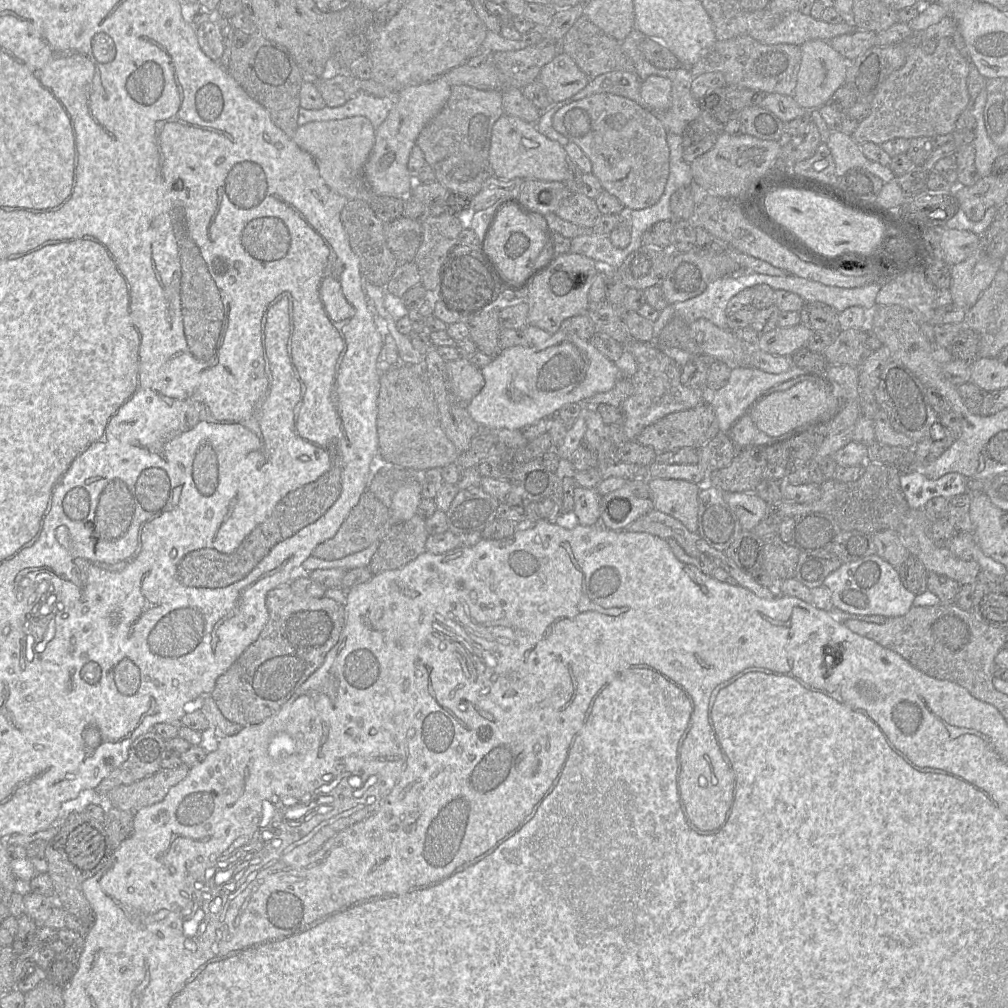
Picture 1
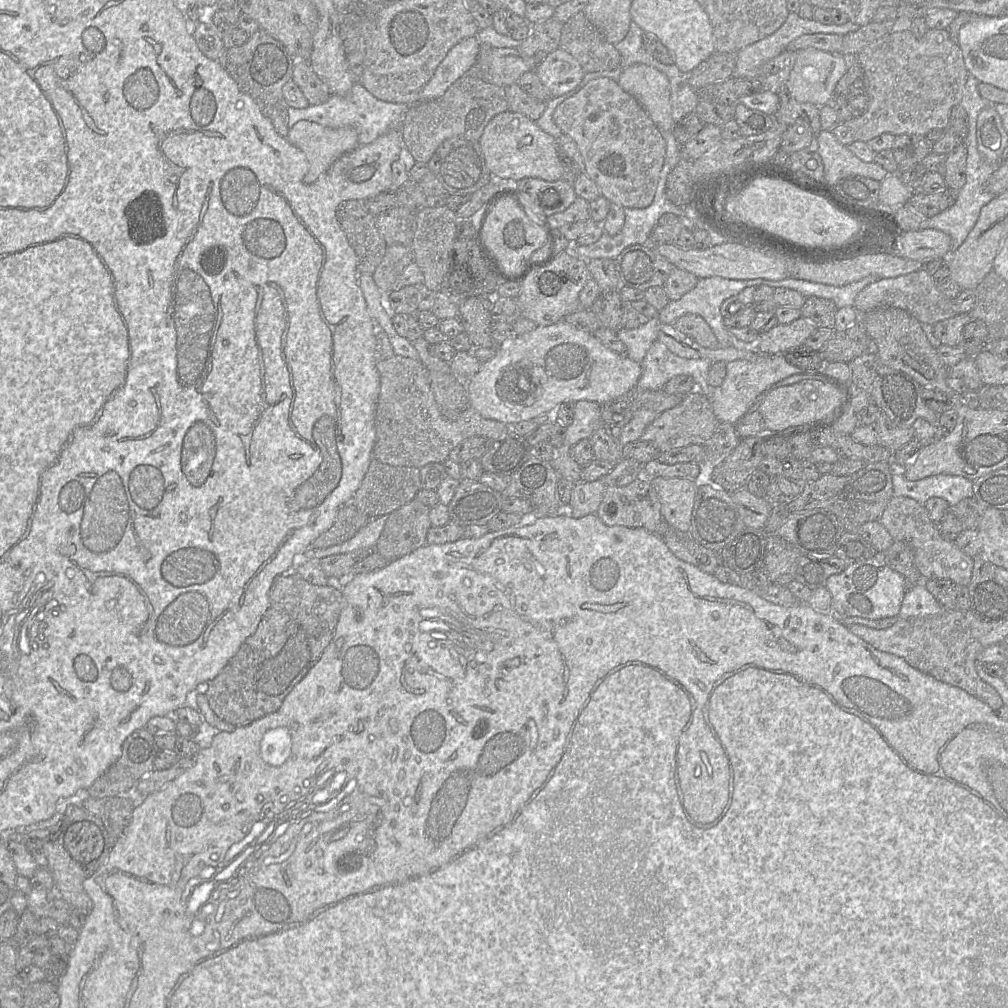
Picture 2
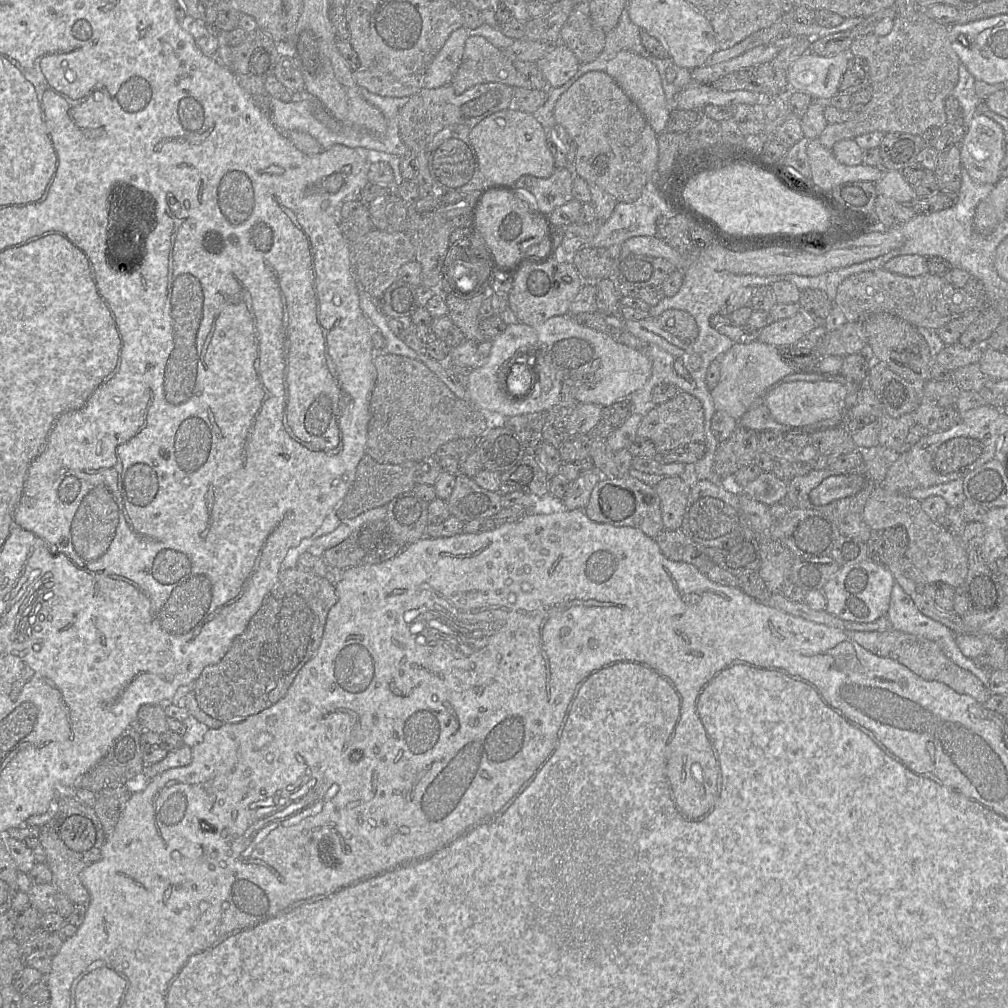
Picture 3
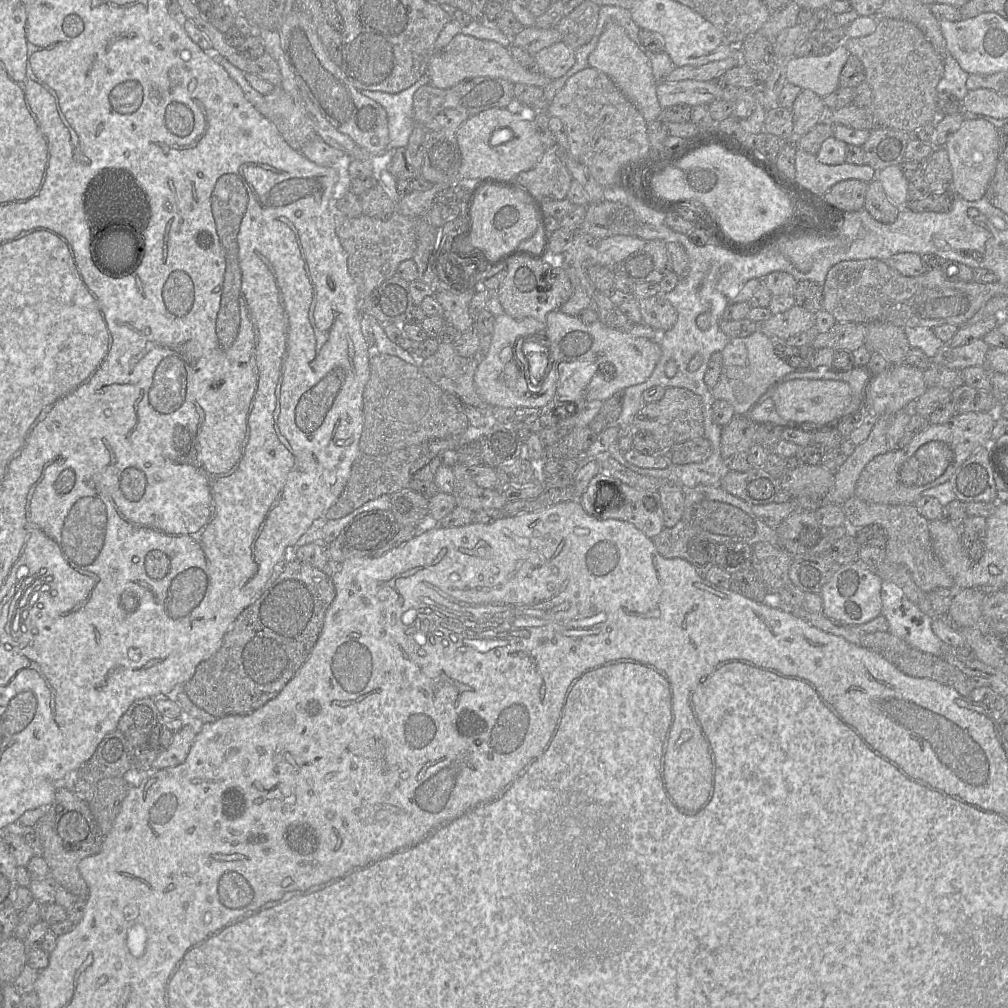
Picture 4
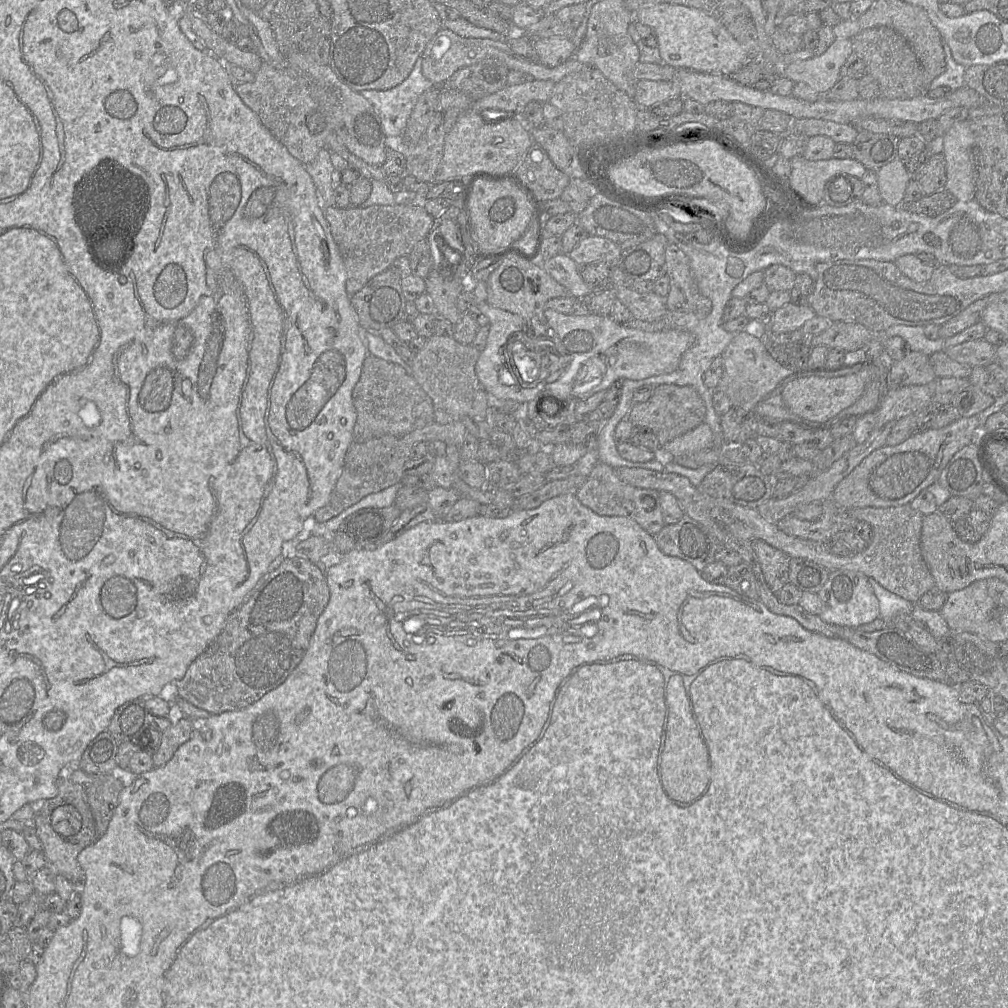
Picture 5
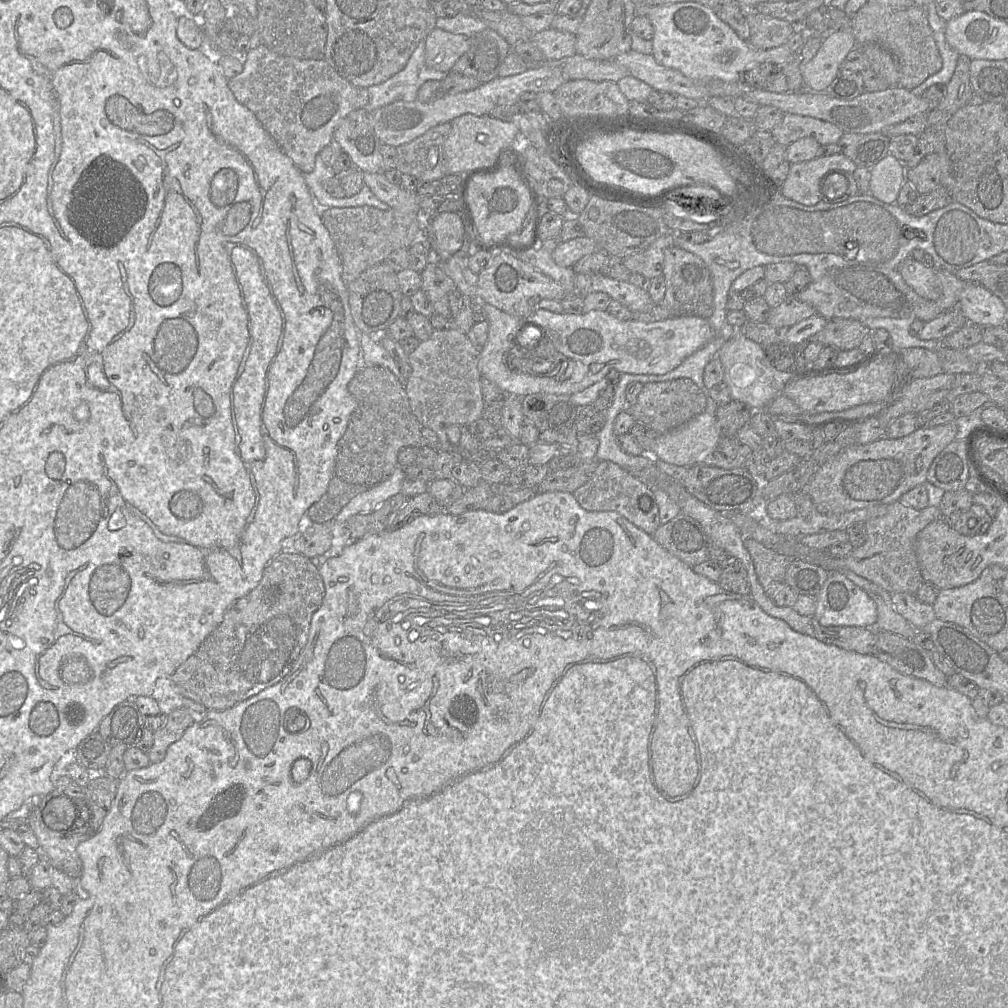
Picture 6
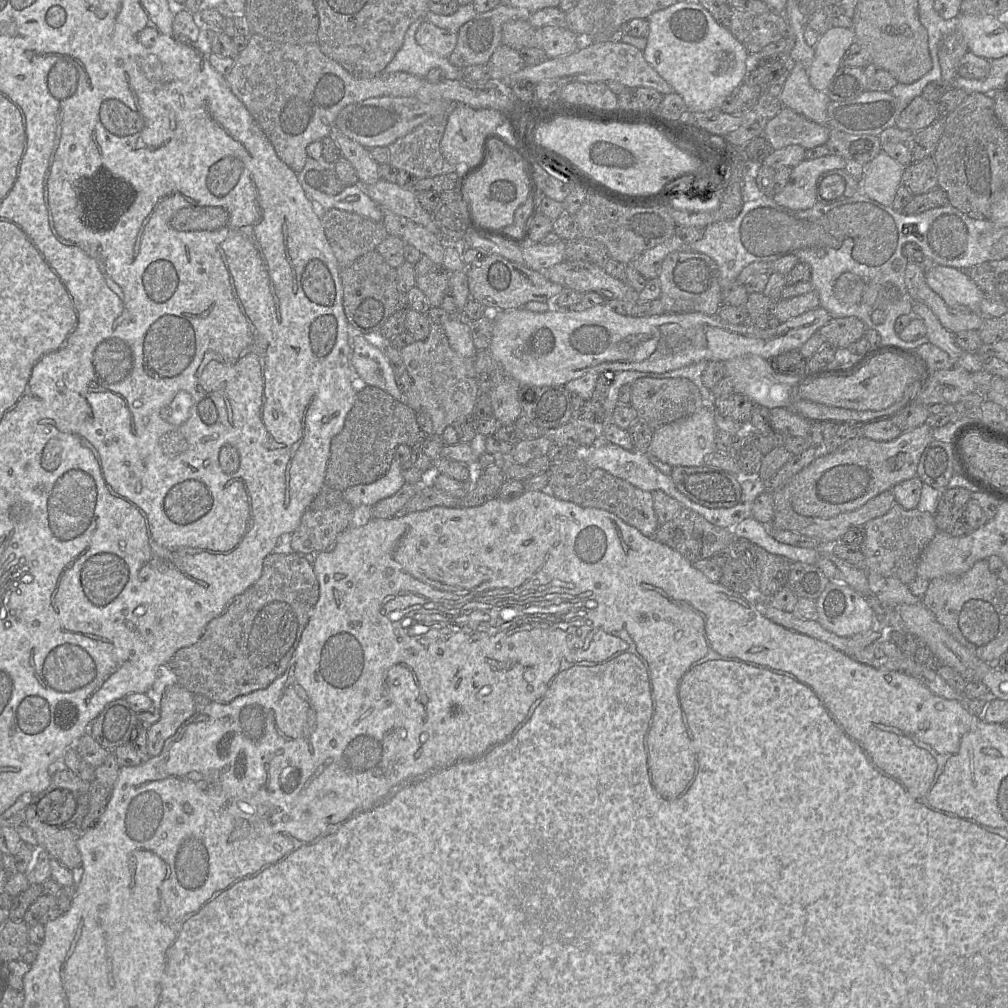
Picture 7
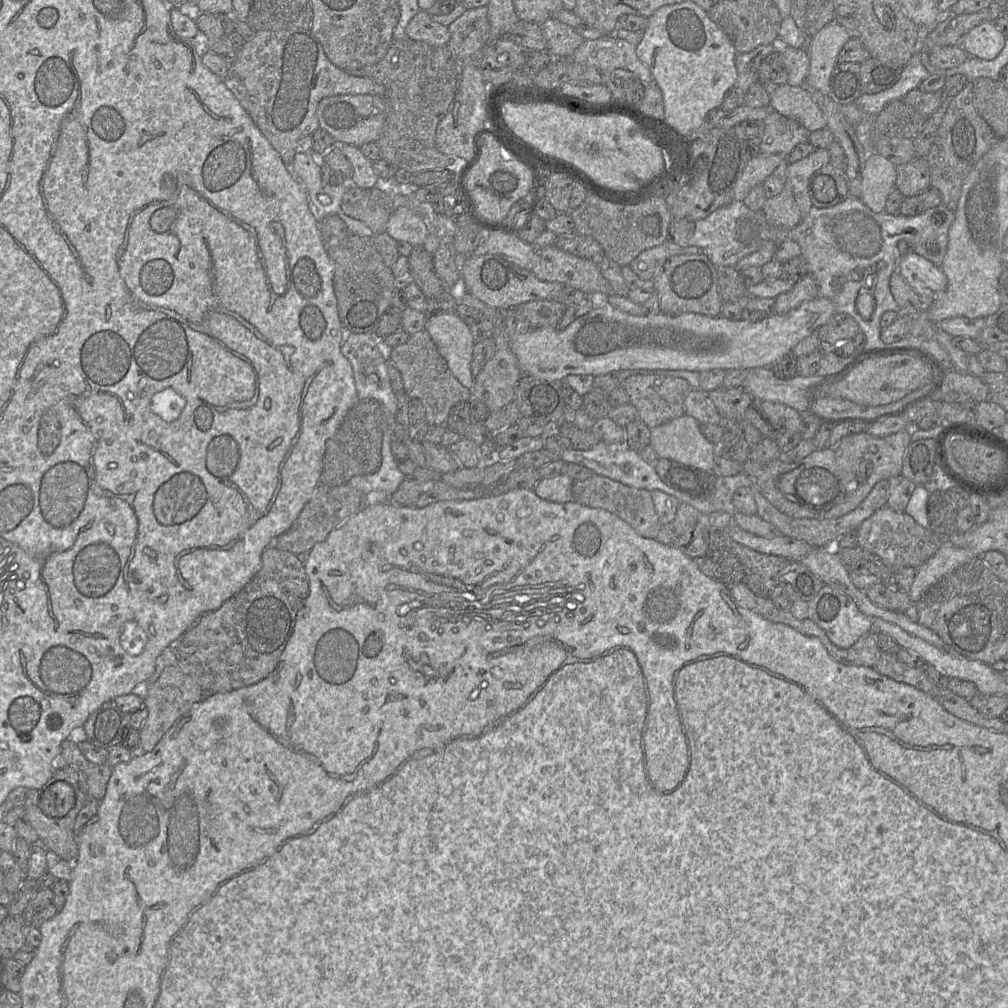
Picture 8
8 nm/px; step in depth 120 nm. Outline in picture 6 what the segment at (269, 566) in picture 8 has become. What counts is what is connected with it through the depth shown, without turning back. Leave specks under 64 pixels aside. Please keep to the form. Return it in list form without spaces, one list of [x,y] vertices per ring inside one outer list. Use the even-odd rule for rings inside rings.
[[[292,550],[276,555],[265,567],[259,584],[229,607],[219,626],[170,677],[179,692],[207,710],[223,711],[282,680],[304,649],[312,617],[324,598],[325,587],[319,568],[320,564]]]

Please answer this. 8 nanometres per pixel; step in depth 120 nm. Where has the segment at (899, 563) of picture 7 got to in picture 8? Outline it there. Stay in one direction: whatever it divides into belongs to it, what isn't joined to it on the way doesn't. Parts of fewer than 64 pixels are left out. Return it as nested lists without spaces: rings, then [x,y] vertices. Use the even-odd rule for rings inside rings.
[[[887,505],[877,510],[862,522],[857,529],[858,546],[880,559],[894,573],[905,567],[918,568],[939,549],[946,539],[936,535],[931,529],[920,526],[911,516],[898,513]]]

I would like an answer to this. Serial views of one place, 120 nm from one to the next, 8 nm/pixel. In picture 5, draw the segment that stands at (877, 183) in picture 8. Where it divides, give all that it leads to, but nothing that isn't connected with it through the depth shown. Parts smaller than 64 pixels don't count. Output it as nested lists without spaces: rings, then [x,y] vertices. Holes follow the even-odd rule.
[[[896,158],[877,171],[877,179],[883,203],[900,206],[908,183],[912,179],[905,167],[905,163]]]

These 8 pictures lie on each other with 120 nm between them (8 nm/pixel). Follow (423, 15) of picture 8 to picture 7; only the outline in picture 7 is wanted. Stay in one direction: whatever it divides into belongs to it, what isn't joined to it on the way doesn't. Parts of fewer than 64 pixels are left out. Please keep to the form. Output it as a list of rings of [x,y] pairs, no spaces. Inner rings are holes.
[[[424,20],[415,33],[415,39],[421,47],[448,58],[457,44],[457,33]]]

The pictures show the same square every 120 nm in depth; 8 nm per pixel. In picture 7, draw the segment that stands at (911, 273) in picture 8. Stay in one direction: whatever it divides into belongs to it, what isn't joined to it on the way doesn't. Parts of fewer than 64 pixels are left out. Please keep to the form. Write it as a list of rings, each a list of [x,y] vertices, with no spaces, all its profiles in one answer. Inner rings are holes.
[[[929,265],[925,268],[925,279],[949,307],[958,311],[978,313],[980,303],[986,297],[967,272],[960,269]]]

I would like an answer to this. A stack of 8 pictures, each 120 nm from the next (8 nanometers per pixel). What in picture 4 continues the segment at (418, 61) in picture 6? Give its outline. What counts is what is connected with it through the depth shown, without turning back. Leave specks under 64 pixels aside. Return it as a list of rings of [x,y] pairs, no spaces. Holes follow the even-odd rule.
[[[425,73],[415,84],[396,94],[359,90],[362,95],[374,100],[386,111],[389,136],[388,151],[401,147],[406,148],[415,126],[413,96],[421,86],[426,84],[429,84],[429,79]]]

